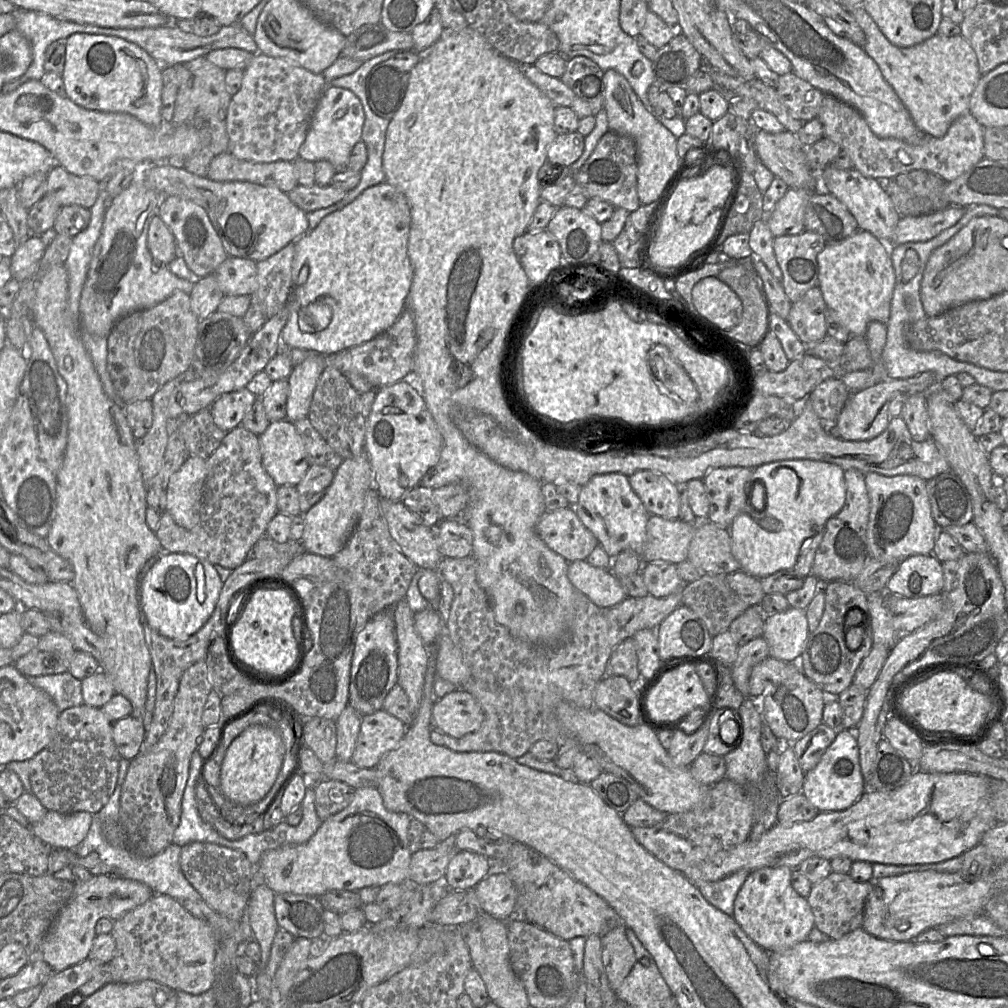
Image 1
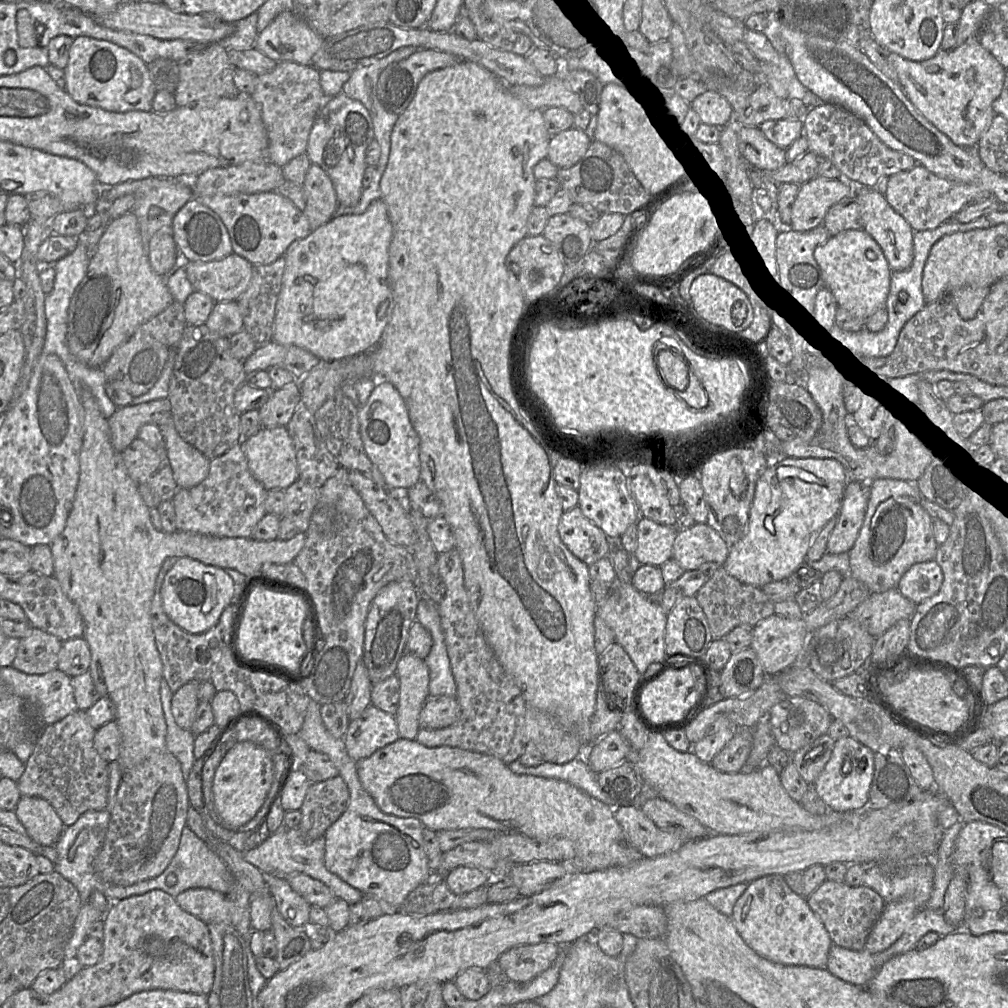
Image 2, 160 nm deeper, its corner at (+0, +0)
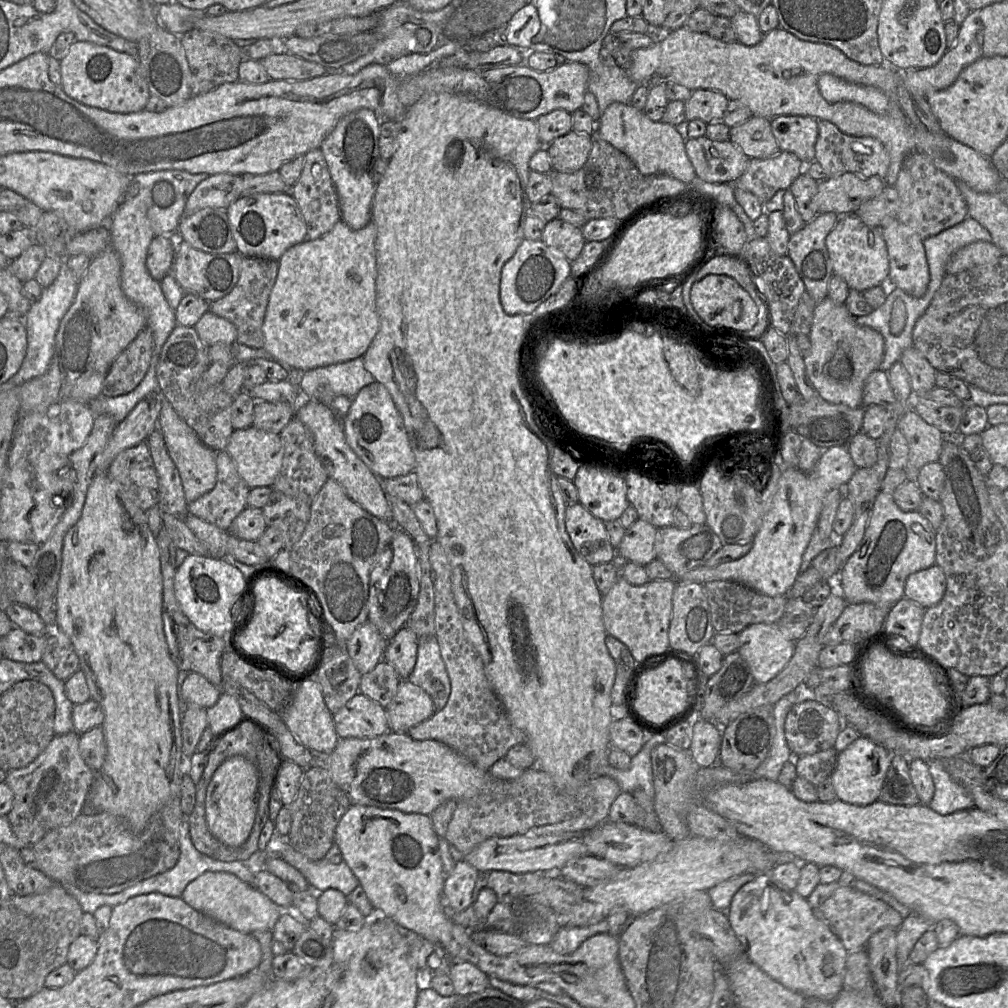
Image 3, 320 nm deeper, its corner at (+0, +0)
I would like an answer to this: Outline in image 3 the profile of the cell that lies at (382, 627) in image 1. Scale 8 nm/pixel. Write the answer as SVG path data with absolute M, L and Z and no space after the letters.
M395 528L392 541L383 550L372 569L369 585L368 621L390 641L406 625L416 607L420 592L416 544L405 531Z

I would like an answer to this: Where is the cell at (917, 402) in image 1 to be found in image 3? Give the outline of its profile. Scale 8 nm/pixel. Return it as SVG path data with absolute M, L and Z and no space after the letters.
M909 408L899 419L897 428L905 436L908 446L907 471L910 477L926 464L940 459L944 435L935 426L924 421L912 408Z

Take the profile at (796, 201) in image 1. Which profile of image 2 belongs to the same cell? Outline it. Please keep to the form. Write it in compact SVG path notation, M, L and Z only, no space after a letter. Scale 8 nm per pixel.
M816 176L800 186L792 206L790 228L808 231L823 225L828 210L854 192L854 184L844 178Z

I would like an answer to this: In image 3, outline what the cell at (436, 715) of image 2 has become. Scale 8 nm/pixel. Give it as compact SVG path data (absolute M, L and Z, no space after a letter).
M401 680L395 697L385 708L390 731L408 733L436 711L431 697L409 680Z

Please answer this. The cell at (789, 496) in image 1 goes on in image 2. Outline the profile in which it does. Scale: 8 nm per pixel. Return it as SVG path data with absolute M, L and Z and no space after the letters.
M784 458L781 461L771 461L756 483L748 531L741 540L730 546L722 567L740 582L757 588L773 581L788 579L806 561L808 549L823 527L839 514L847 482L848 476L843 465L835 459Z

